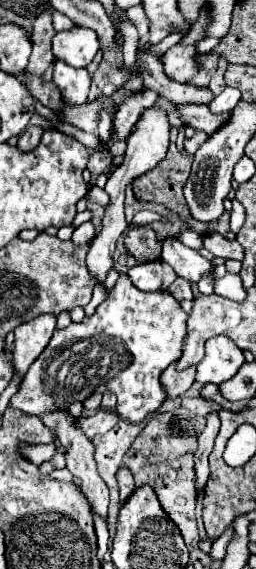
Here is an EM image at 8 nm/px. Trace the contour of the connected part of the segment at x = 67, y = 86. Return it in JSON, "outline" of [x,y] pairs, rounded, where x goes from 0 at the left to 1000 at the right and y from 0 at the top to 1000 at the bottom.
{"outline":[[[219,107],[211,114],[211,146],[242,163],[242,178],[258,185],[320,185],[344,174],[352,132],[336,121],[297,121],[258,114],[250,107]]]}

